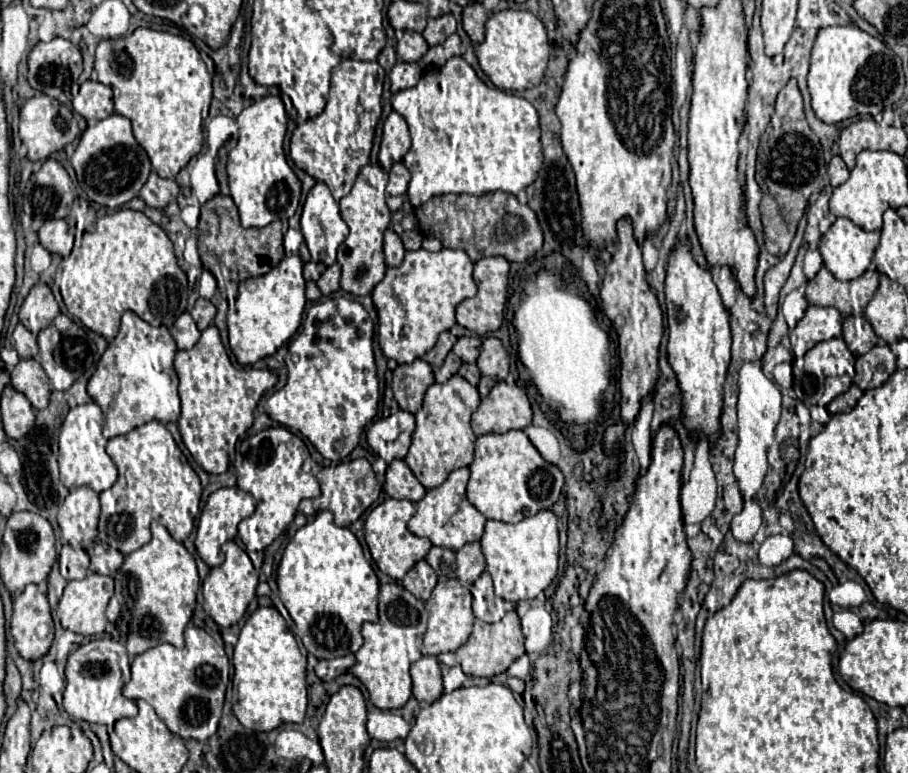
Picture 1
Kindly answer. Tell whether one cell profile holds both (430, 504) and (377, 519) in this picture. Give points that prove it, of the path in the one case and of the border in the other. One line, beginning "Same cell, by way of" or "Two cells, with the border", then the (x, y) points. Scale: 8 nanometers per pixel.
Two cells, with the border (415, 505), (415, 512), (408, 522), (408, 528), (412, 534), (428, 538), (433, 545)

